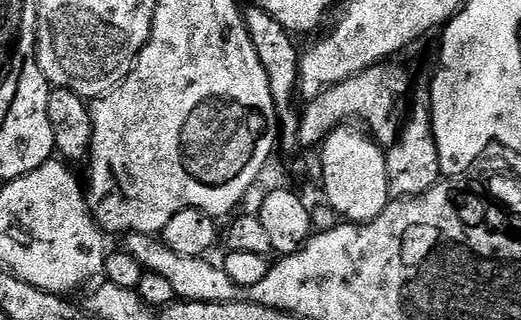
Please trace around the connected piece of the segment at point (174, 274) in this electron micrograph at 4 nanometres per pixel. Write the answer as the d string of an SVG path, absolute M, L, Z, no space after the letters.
M130 233L123 238L123 252L137 260L144 271L154 275L162 275L166 283L170 283L173 294L182 301L197 301L198 303L230 303L239 301L242 290L239 285L226 275L219 264L211 265L208 257L191 257L190 255L174 255L170 247L159 236L151 233Z

